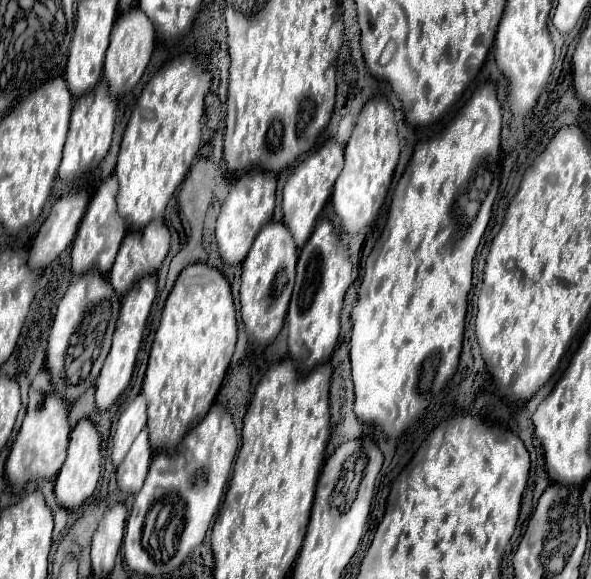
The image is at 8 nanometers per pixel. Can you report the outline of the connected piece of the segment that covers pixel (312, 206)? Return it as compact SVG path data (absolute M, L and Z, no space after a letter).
M330 138L316 152L308 154L304 160L300 160L298 166L292 170L288 182L284 184L284 190L282 190L284 224L292 232L298 248L302 248L304 242L308 240L308 236L312 234L314 222L316 222L322 206L326 204L326 200L332 194L332 186L334 186L342 166L344 166L344 148L334 138Z

